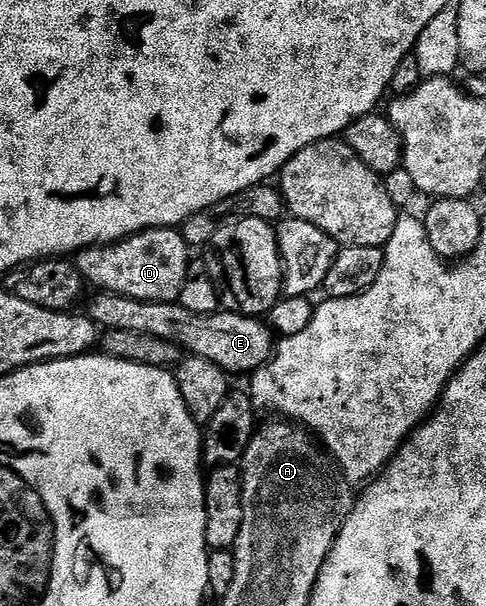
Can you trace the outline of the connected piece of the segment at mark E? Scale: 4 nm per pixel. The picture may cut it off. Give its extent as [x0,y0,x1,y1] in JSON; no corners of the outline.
[85,292,277,374]

